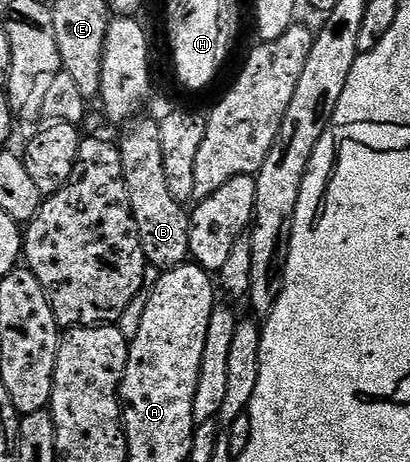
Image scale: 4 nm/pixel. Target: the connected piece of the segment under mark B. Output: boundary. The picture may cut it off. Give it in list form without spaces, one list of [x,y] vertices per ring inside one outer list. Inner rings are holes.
[[[142,118],[130,127],[132,130],[123,139],[118,139],[117,145],[141,248],[148,263],[154,269],[156,266],[156,271],[162,272],[184,265],[191,258],[191,220],[184,203],[173,200],[173,192],[169,192],[169,180],[165,180],[165,156],[161,152],[159,122]]]

